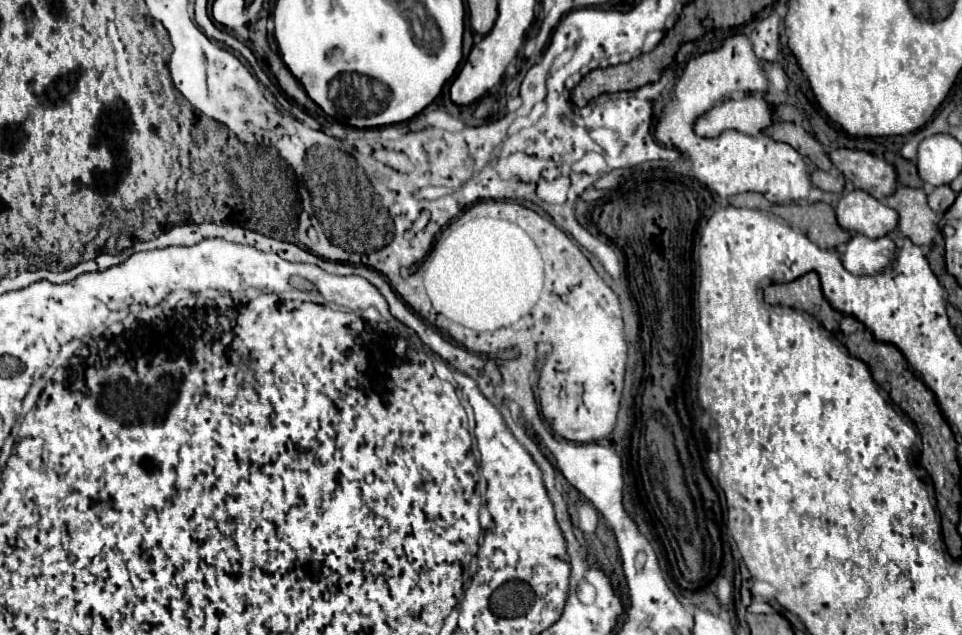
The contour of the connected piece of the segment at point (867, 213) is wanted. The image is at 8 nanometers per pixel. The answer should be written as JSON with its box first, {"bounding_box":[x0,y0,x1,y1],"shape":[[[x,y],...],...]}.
{"bounding_box":[838,190,898,238],"shape":[[[854,190],[838,202],[838,224],[844,230],[864,234],[868,238],[880,238],[898,226],[896,210],[884,206],[864,190]]]}

